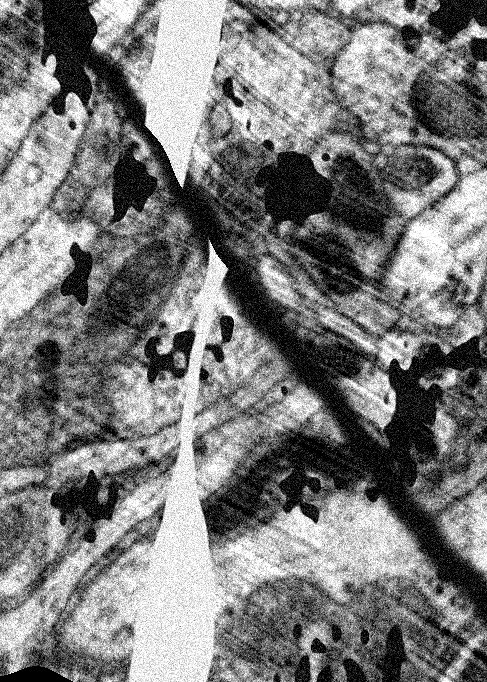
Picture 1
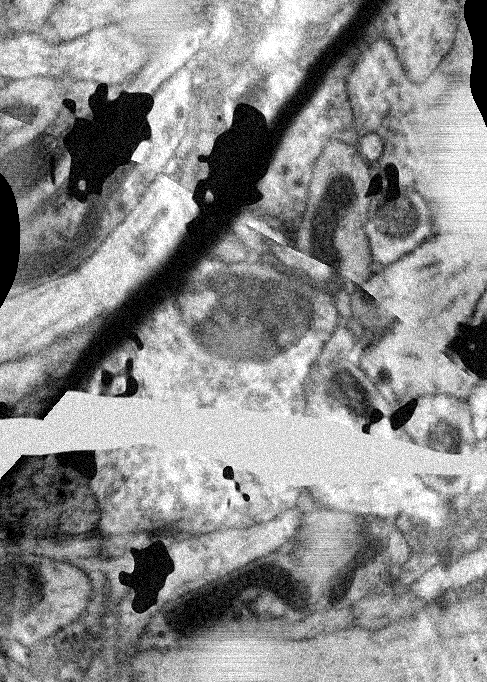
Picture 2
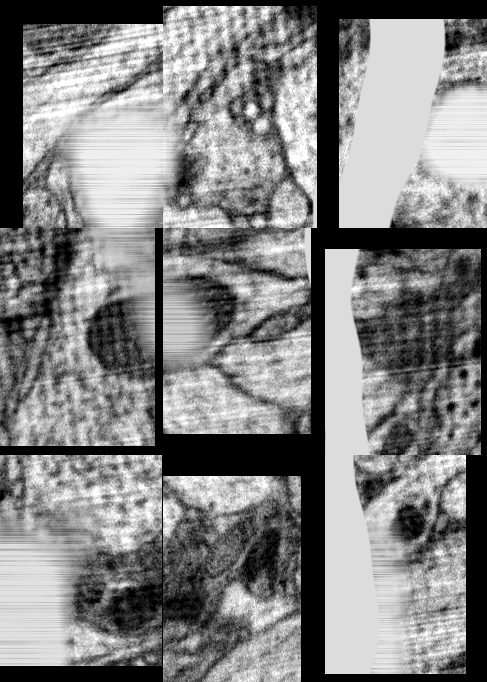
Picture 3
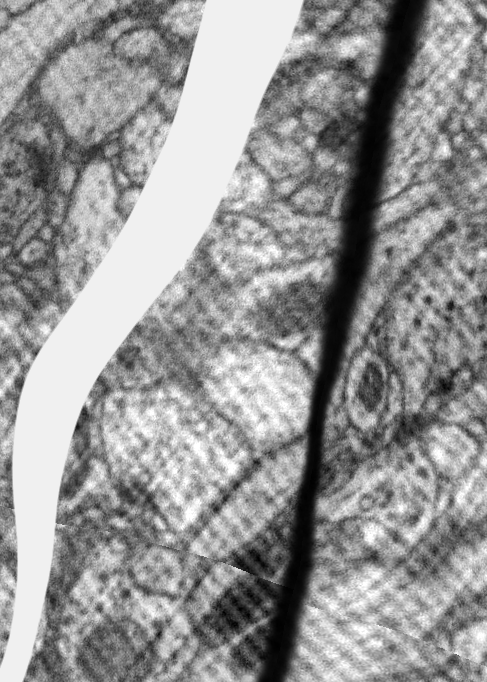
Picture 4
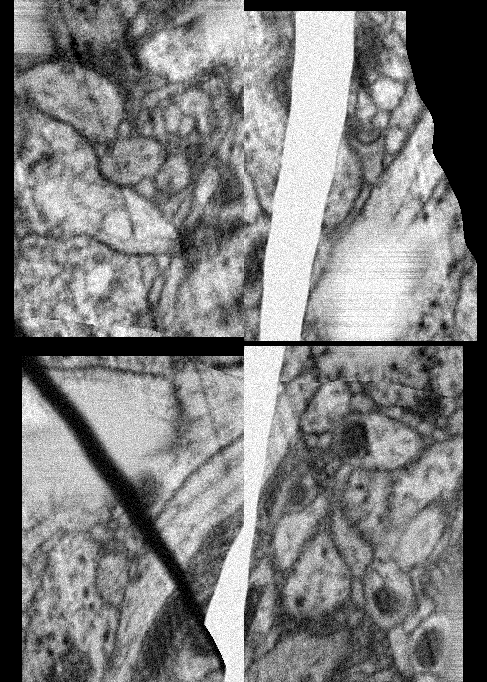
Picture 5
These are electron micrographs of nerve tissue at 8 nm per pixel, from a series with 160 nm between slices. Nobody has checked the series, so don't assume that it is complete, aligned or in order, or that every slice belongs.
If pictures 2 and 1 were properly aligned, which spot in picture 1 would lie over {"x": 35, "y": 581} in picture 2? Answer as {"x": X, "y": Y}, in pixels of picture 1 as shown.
{"x": 21, "y": 518}

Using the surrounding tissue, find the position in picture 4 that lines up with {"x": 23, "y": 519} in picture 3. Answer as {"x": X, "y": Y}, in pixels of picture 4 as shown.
{"x": 110, "y": 505}

